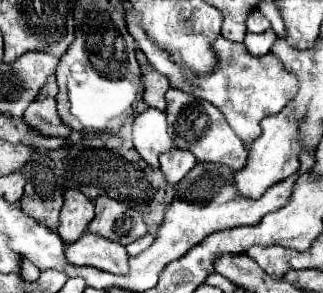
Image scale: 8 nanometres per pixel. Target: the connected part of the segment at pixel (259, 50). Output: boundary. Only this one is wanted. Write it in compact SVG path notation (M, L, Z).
M272 29L266 31L266 33L260 33L260 35L248 31L248 33L246 33L246 39L244 39L248 51L250 51L252 55L256 55L256 57L270 53L270 47L272 47L274 41L276 41L276 35L274 35Z

